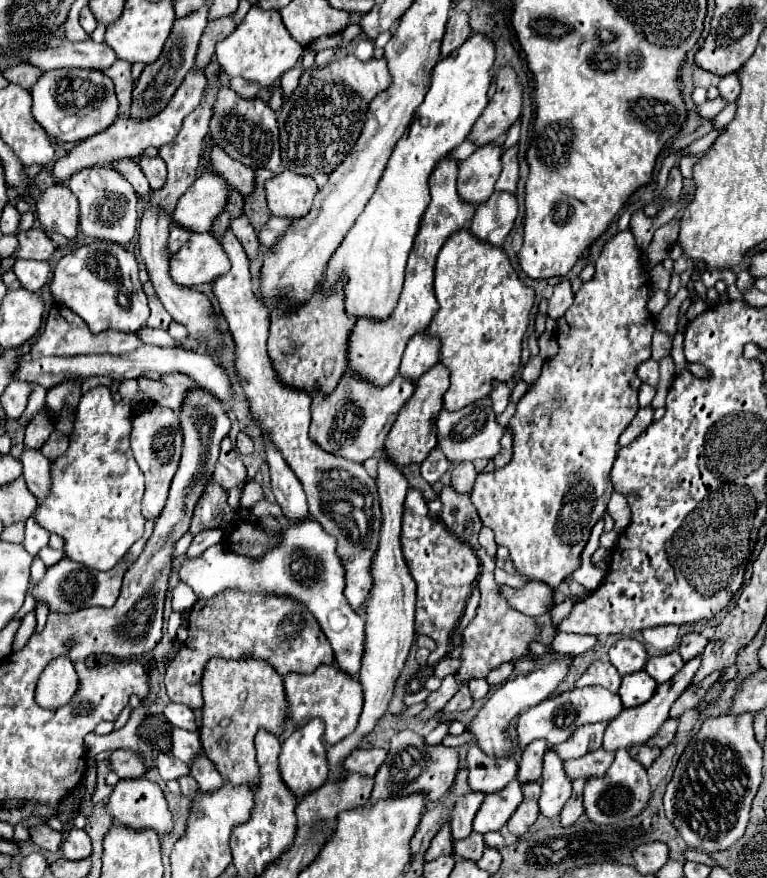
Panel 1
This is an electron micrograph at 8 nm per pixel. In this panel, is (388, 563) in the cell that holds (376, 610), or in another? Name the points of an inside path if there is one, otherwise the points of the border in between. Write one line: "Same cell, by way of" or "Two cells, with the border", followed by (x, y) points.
Same cell, by way of (390, 587)

